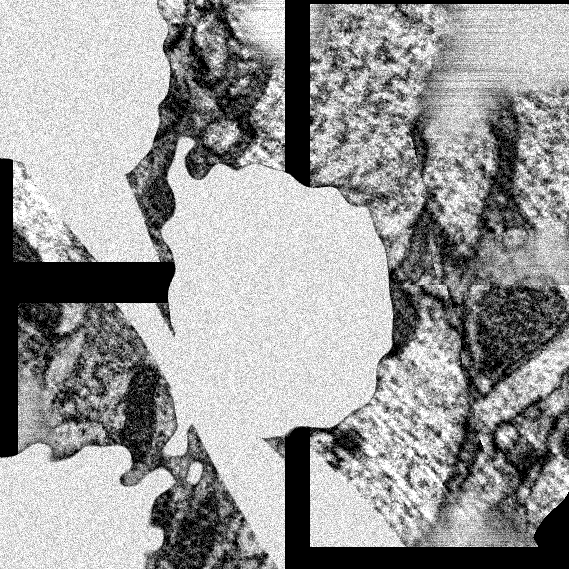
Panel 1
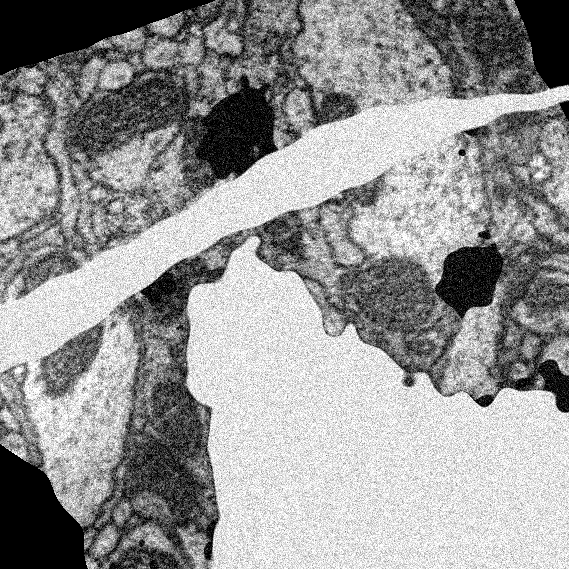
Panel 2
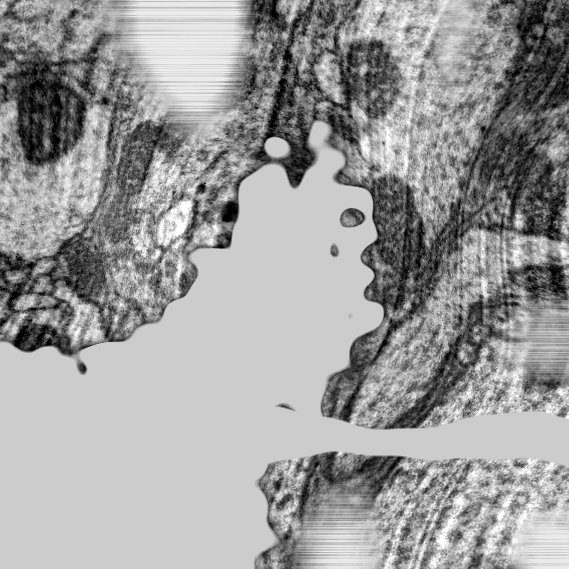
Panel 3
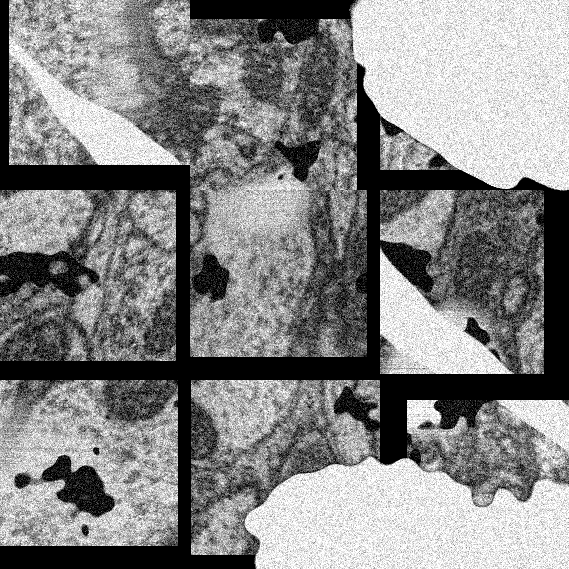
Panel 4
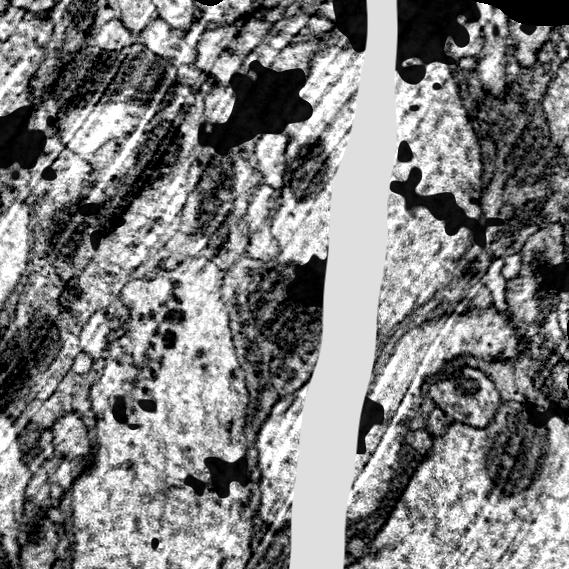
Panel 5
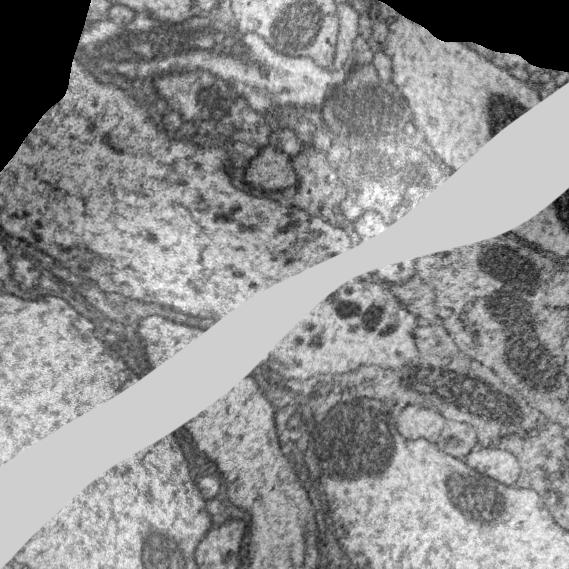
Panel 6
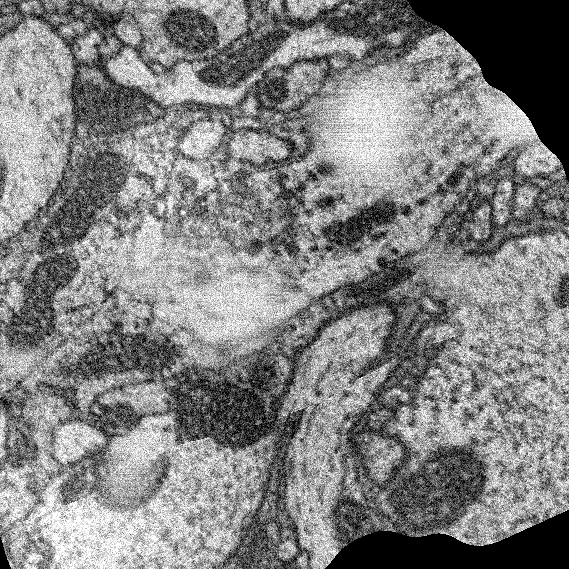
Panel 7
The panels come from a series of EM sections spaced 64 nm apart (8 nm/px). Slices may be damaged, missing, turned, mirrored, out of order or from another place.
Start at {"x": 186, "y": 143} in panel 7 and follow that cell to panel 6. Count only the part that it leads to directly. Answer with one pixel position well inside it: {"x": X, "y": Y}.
{"x": 290, "y": 143}

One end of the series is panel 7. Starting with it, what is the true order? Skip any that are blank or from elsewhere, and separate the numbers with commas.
7, 3, 6, 5, 2, 4, 1

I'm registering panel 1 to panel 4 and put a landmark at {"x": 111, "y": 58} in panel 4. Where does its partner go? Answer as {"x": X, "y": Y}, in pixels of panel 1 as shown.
{"x": 421, "y": 90}

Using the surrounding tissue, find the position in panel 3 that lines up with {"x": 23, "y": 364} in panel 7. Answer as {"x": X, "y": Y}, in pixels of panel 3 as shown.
{"x": 259, "y": 66}

